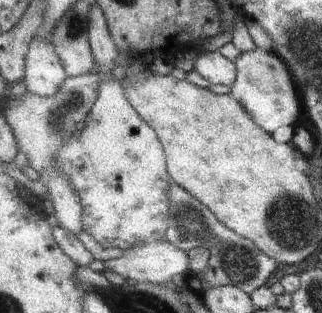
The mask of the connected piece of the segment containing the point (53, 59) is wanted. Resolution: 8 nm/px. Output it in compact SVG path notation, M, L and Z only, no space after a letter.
M45 35L36 36L26 60L26 75L23 81L27 90L48 97L62 88L67 77L64 62L52 41Z

